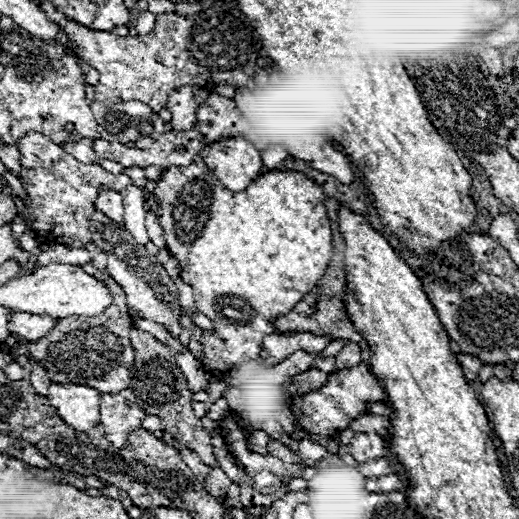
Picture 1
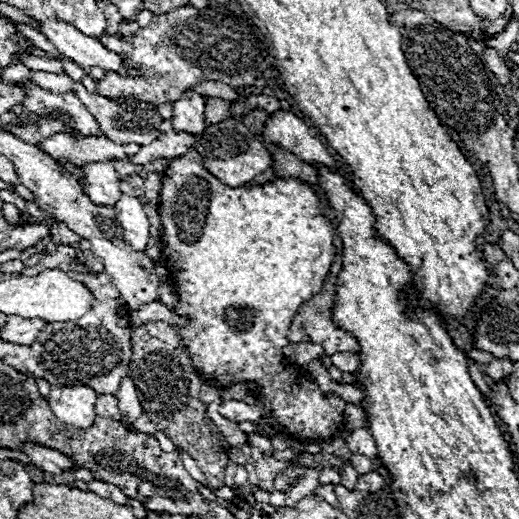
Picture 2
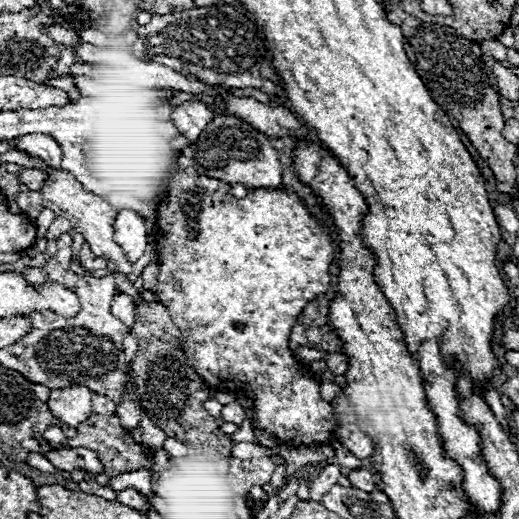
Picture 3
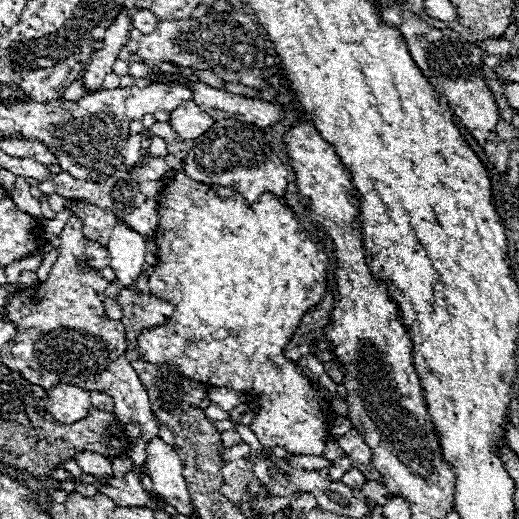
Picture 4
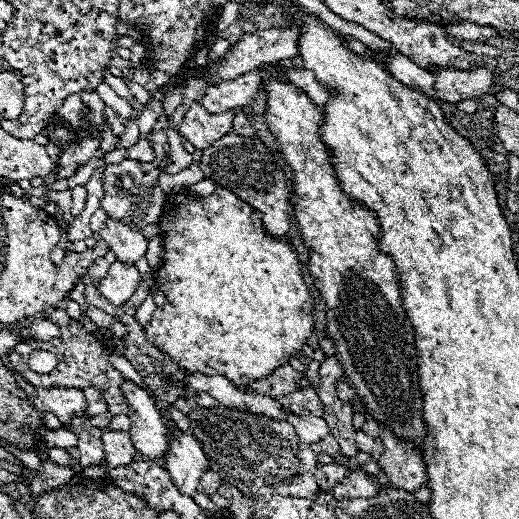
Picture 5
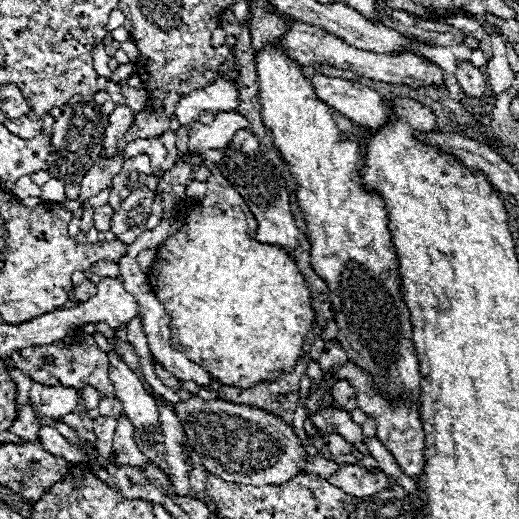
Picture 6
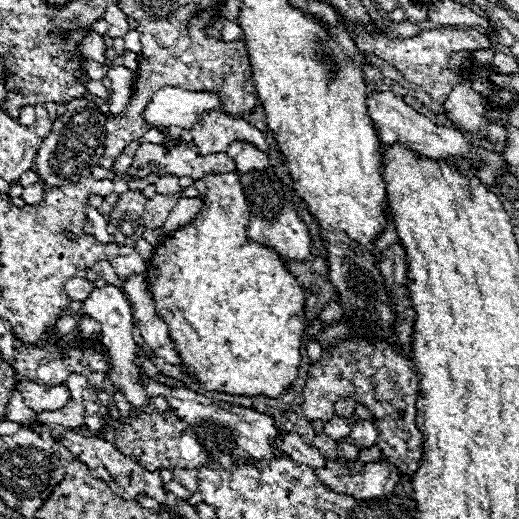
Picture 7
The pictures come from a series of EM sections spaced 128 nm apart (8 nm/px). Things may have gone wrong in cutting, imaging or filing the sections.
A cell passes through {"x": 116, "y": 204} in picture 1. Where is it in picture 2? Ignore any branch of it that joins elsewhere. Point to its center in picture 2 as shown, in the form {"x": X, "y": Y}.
{"x": 100, "y": 182}

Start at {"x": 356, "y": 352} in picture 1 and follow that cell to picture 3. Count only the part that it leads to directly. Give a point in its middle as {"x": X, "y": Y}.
{"x": 337, "y": 364}

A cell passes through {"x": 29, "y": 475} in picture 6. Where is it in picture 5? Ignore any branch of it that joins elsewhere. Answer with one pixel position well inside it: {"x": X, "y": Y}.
{"x": 53, "y": 475}

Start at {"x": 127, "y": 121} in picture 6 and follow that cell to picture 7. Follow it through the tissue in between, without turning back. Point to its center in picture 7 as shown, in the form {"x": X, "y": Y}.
{"x": 123, "y": 81}

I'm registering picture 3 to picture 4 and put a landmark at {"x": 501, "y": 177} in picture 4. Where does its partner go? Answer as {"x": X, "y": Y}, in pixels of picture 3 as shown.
{"x": 501, "y": 177}

